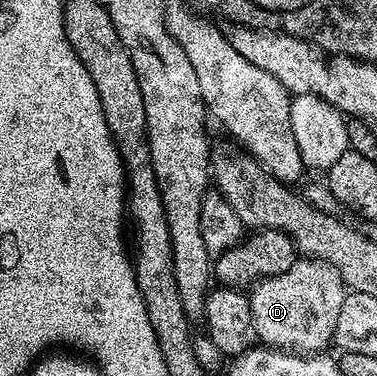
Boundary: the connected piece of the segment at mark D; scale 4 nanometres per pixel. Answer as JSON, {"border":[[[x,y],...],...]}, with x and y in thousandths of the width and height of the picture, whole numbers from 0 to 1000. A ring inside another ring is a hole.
{"border":[[[806,681],[790,684],[761,723],[751,723],[727,739],[700,739],[668,763],[658,785],[666,840],[671,843],[671,870],[684,902],[706,923],[775,936],[801,947],[830,947],[844,936],[862,936],[883,910],[883,886],[899,862],[899,830],[910,819],[910,798],[920,779],[915,747],[878,713],[878,702],[841,697],[830,686]]]}

